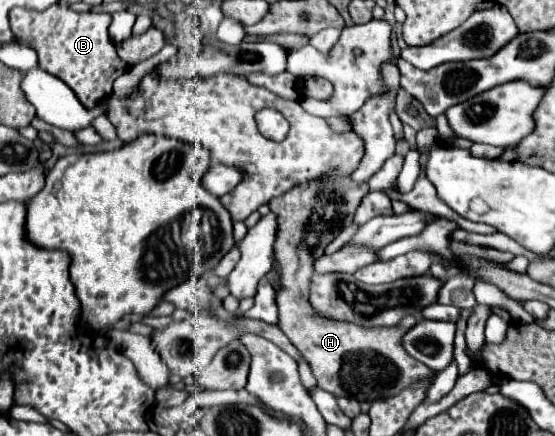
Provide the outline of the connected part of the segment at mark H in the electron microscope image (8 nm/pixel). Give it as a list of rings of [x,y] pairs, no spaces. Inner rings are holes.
[[[318,178],[318,182],[306,182],[306,186],[294,186],[290,192],[272,198],[272,202],[268,202],[270,210],[278,216],[278,236],[274,244],[274,256],[278,262],[278,276],[280,276],[280,288],[276,290],[276,306],[280,314],[278,326],[308,360],[312,374],[318,380],[318,388],[334,394],[336,398],[346,396],[358,402],[372,402],[376,398],[394,396],[402,388],[410,386],[412,382],[418,382],[432,374],[428,366],[406,354],[406,350],[402,348],[402,334],[406,334],[410,326],[416,326],[418,320],[422,320],[422,316],[420,318],[408,316],[398,326],[392,328],[362,328],[356,324],[326,320],[318,316],[308,304],[308,284],[314,270],[314,260],[324,254],[324,248],[338,236],[338,232],[344,226],[352,224],[354,210],[358,208],[360,200],[366,194],[368,194],[368,184],[356,184],[352,178]]]

